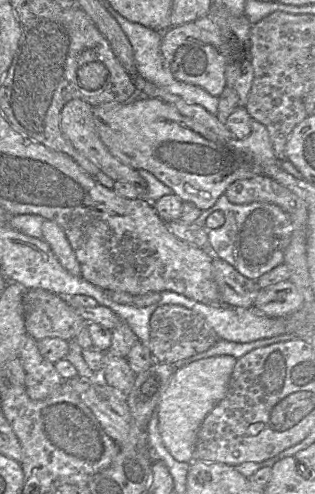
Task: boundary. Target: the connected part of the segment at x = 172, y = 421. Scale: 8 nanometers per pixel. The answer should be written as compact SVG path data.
M218 355L193 361L174 371L158 404L158 418L163 443L177 461L191 464L198 430L205 417L225 396L235 363L233 356Z

